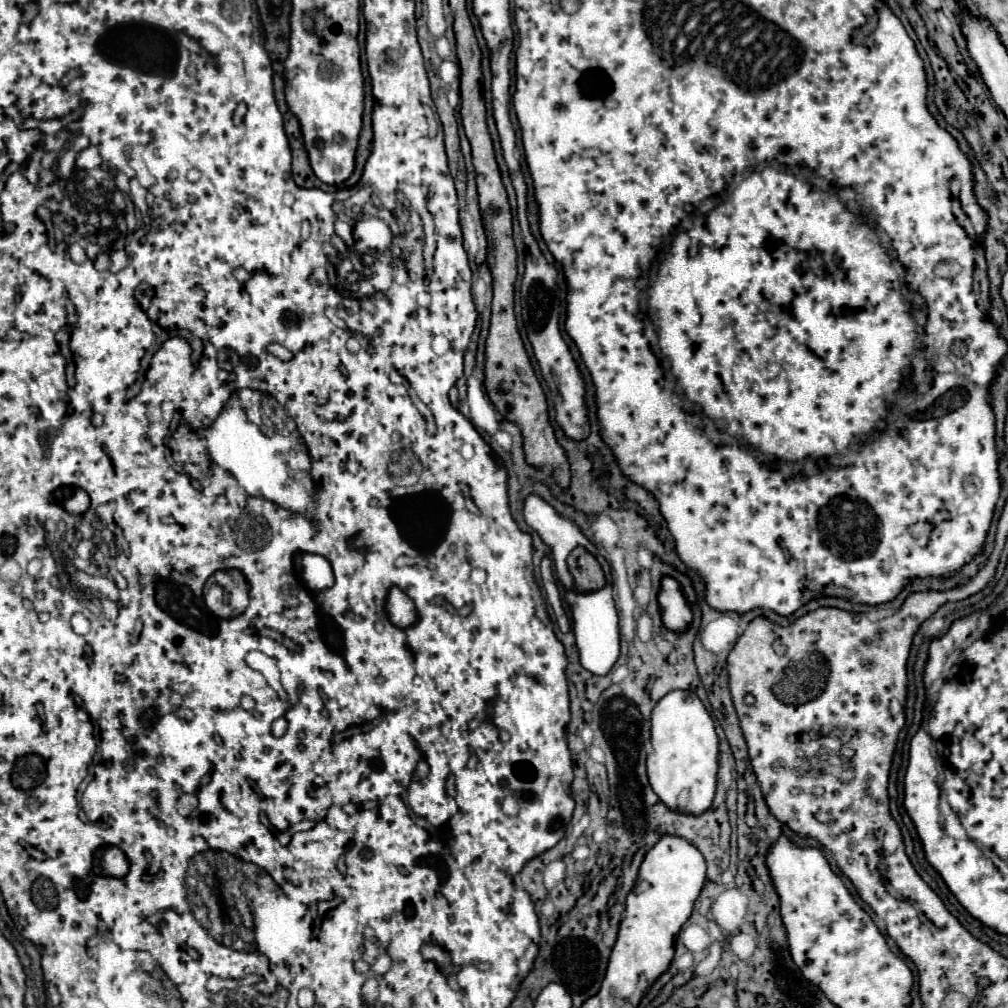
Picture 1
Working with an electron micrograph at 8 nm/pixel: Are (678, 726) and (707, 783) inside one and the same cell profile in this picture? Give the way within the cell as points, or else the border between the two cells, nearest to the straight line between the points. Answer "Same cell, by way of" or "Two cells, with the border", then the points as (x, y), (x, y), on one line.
Same cell, by way of (703, 766)

